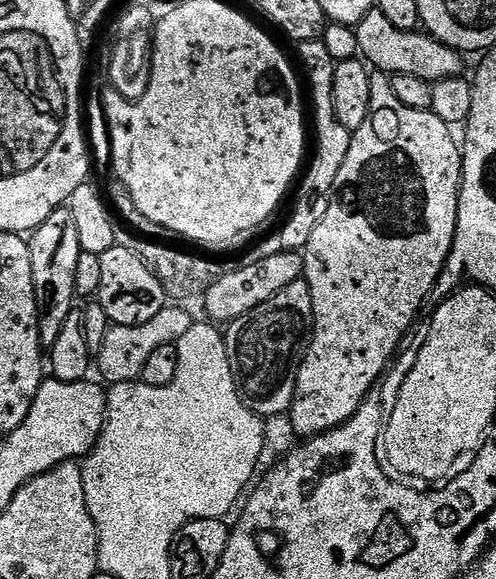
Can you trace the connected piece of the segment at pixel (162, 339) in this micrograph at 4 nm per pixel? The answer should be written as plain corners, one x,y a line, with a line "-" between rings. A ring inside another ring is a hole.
168,302
165,303
162,310
158,310
158,315
150,318
150,322
142,322
142,326
111,325
98,355
98,368
100,364
101,376
99,379
108,380
109,385
130,384
139,381
142,366
146,366
150,354
154,354
154,350
160,349
161,346
176,345
182,338
182,334
186,334
186,330
190,330
194,316
191,316
184,308
187,307
176,302

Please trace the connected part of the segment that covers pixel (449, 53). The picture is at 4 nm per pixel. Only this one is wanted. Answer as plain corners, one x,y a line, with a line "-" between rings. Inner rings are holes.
371,11
362,18
362,22
355,25
357,46
359,55
377,73
389,73
392,76
398,74
414,74
414,78
426,78
433,82
454,78
465,70
465,57
455,48
446,46
441,40
436,40
423,30
415,32
403,32
398,26
390,26
390,22
381,12

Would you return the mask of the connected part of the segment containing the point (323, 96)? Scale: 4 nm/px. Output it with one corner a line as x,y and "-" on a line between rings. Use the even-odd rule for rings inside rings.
323,39
299,41
298,48
300,48
300,60
304,63
305,70
308,71
308,84
312,87
310,108
311,111
312,108
316,111
316,157
313,158
312,165
310,165
310,160
306,171
299,177
298,187
295,189
295,192
297,191
296,209
293,210
288,225
280,232
279,247
286,252
300,252
310,242
310,234
316,225
318,213
323,209
328,197
332,194
334,178
338,178
338,170
342,170
342,162
346,162
346,153
349,152
350,142
352,141
352,133
346,130
346,126
342,126
342,122
338,122
338,118
334,114
334,70
337,61
330,56

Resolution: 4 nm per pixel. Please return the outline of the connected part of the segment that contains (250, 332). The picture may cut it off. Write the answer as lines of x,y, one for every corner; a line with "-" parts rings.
301,278
290,282
270,302
262,302
262,306
254,306
250,314
242,314
242,318
232,321
224,332
224,345
230,358
230,370
234,374
236,389
240,397
244,399
244,405
261,418
268,416
280,416
289,411
292,399
296,393
296,379
298,370
308,353
308,347
312,344
312,331
316,329
314,318
314,298
310,298
310,286
308,281

